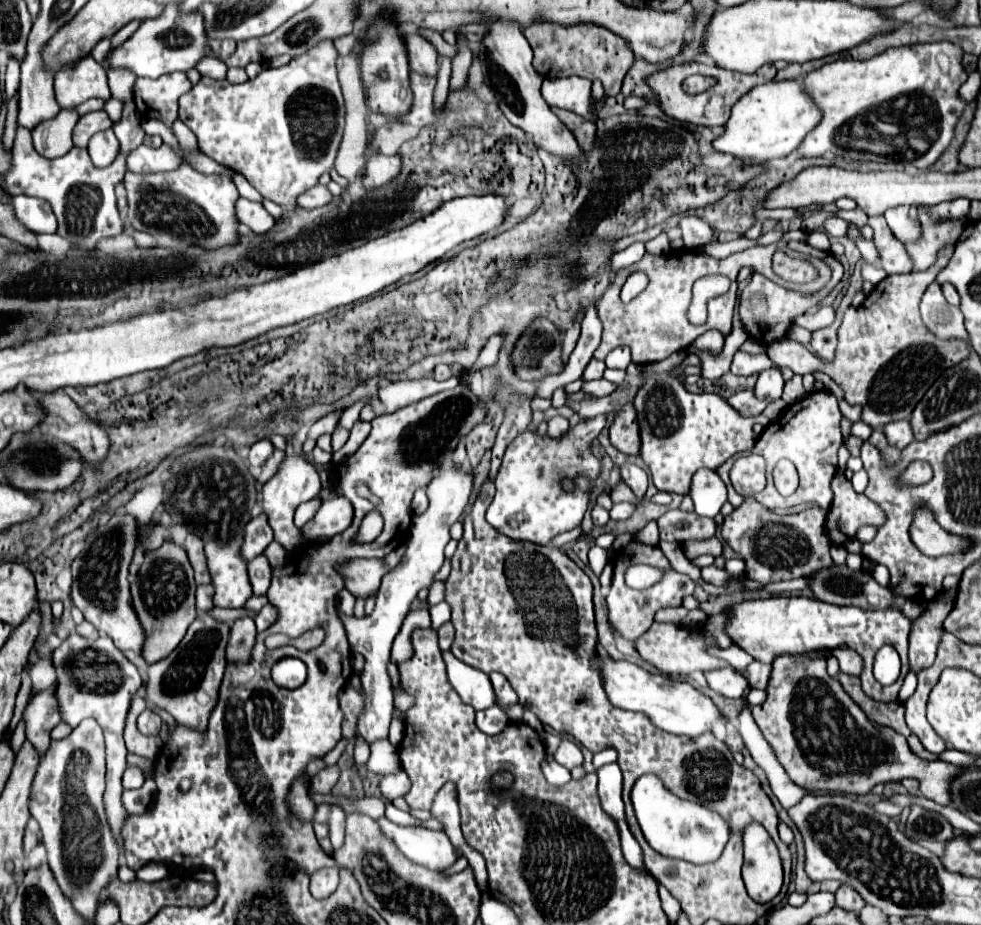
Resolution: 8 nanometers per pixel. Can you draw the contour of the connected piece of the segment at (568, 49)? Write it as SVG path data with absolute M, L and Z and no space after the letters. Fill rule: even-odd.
M531 24L523 30L525 38L533 48L533 66L545 78L561 78L561 76L581 76L587 80L599 80L603 84L605 96L617 96L621 92L621 84L629 68L635 64L635 54L629 50L629 44L623 38L617 38L611 30L593 24L573 24L573 26L557 26L557 24Z

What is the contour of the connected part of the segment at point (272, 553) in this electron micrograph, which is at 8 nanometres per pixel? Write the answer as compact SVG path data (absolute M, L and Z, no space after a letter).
M271 542L265 550L265 556L271 566L281 566L283 564L283 548L277 542Z

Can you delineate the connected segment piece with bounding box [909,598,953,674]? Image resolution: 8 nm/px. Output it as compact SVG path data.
M935 598L927 604L925 612L913 622L909 634L909 668L915 674L933 664L939 636L943 630L943 620L951 612L951 608L953 600Z

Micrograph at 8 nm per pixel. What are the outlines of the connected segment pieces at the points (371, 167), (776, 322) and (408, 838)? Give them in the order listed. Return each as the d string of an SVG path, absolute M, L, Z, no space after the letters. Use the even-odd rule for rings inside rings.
M371 154L371 158L367 160L365 166L365 186L375 188L375 186L383 186L389 182L389 178L393 180L401 170L401 160L397 156L381 156L381 154Z
M813 248L809 250L809 254L813 254L813 256L821 258L827 266L831 266L831 272L833 272L831 282L829 282L829 284L827 284L819 294L805 296L805 294L793 292L793 290L785 290L783 286L779 286L779 284L775 284L775 282L769 282L769 280L767 280L767 278L763 278L761 274L755 274L755 276L753 276L753 280L749 282L749 286L745 288L745 294L743 294L741 304L739 304L739 314L741 314L741 320L743 320L743 324L745 324L747 332L749 332L749 336L751 336L753 340L757 340L757 342L761 342L761 344L771 344L771 342L775 342L775 340L783 338L783 336L785 336L785 332L789 330L789 326L793 324L793 318L795 318L795 316L799 316L799 314L803 314L803 312L807 312L811 306L819 304L819 302L827 296L827 292L831 292L831 290L839 284L839 280L843 278L843 266L841 266L841 262L839 262L839 260L835 260L835 256L833 256L833 254L829 254L829 252L821 252L821 250L813 250ZM753 294L763 294L763 296L767 296L767 302L769 302L769 308L771 308L771 314L767 316L767 322L763 322L763 320L755 318L755 314L753 314L753 310L751 310L751 304L749 304L749 298L751 298Z
M389 818L377 820L381 832L395 842L397 850L411 862L417 862L429 870L441 870L457 860L457 852L445 832L435 832L415 826L399 826Z

